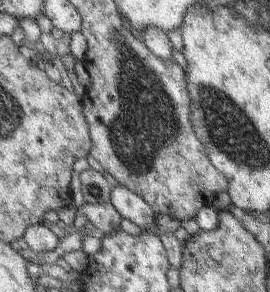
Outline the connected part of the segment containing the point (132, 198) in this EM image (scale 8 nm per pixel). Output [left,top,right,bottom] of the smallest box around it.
[108,187,155,231]

